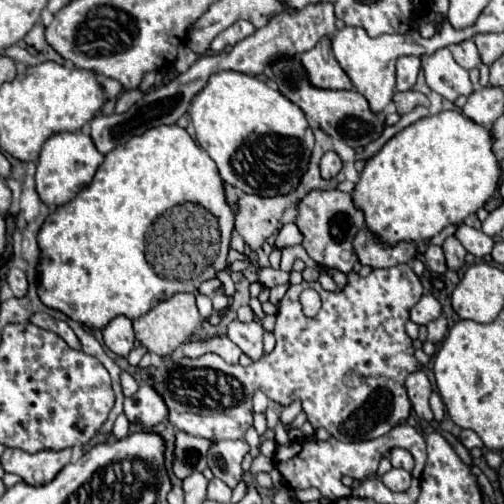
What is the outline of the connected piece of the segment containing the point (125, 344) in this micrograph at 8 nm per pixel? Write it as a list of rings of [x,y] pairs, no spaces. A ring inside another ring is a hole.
[[[125,316],[113,318],[105,330],[103,330],[103,342],[109,350],[113,350],[117,356],[129,356],[129,352],[135,346],[135,336],[131,328],[131,320]]]

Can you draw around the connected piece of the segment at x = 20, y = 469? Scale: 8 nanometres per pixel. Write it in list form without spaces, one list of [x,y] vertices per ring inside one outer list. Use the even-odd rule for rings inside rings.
[[[7,448],[1,454],[1,466],[9,474],[17,474],[27,482],[29,486],[43,486],[49,484],[65,464],[71,460],[71,448],[53,452],[43,450],[39,454],[27,454],[23,450],[11,450]]]

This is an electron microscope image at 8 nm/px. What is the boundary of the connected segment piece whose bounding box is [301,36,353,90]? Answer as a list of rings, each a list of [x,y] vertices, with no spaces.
[[[321,38],[317,46],[301,54],[301,64],[309,76],[311,86],[323,90],[353,90],[349,76],[343,72],[331,52],[331,38]]]

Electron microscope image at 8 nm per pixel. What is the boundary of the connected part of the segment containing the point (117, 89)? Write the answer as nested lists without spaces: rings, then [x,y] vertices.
[[[101,76],[101,78],[99,78],[99,82],[101,82],[103,92],[107,94],[107,98],[109,98],[109,100],[115,100],[115,98],[121,94],[121,90],[123,90],[123,86],[121,86],[117,80],[111,80],[111,78]]]

